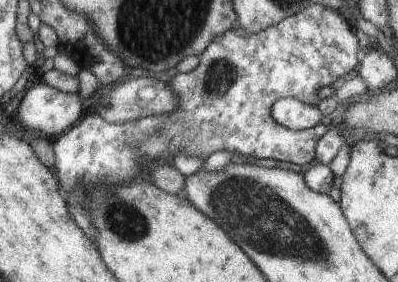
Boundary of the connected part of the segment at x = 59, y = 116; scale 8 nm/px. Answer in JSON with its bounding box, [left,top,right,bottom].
[17,82,83,138]

